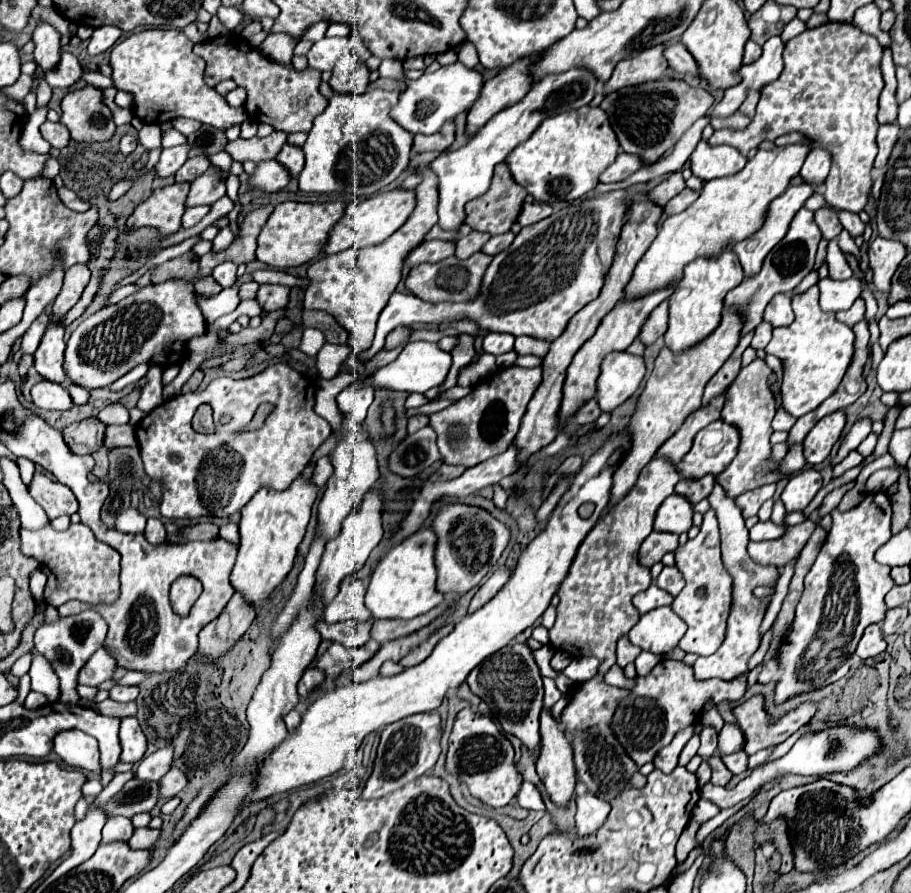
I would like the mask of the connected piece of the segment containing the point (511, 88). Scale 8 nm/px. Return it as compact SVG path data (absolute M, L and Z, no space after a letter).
M524 58L524 62L514 62L512 66L500 70L498 76L484 82L484 90L480 92L480 98L474 102L472 110L468 112L468 122L466 122L468 136L480 132L480 128L494 114L514 106L528 94L532 86L532 76L528 70L530 62L532 58Z

